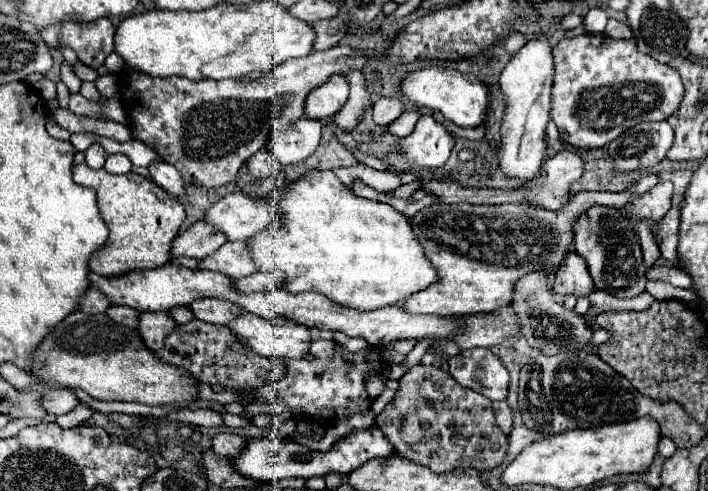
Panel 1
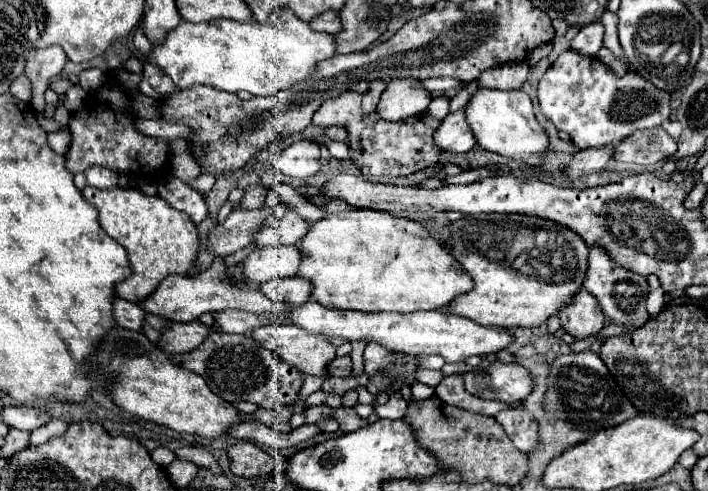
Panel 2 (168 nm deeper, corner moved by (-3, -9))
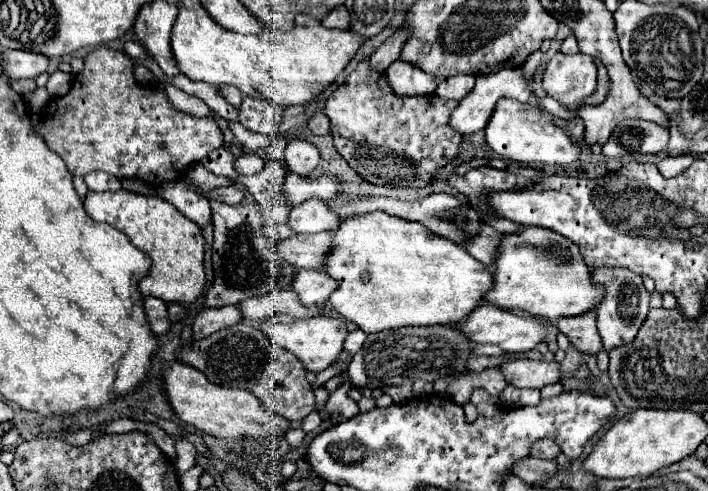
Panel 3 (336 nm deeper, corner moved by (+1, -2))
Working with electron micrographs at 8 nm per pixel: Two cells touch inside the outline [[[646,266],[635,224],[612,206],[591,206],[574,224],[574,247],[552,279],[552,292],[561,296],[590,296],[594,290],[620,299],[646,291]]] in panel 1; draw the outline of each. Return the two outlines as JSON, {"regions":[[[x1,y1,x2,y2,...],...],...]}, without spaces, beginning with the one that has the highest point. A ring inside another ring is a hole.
{"regions":[[[591,206,579,216,574,224,573,250,585,260,595,290,620,299,631,299,646,291,646,266,635,224,615,207]],[[576,251,565,255,552,279,552,292,561,296,590,296,595,290,586,262]]]}

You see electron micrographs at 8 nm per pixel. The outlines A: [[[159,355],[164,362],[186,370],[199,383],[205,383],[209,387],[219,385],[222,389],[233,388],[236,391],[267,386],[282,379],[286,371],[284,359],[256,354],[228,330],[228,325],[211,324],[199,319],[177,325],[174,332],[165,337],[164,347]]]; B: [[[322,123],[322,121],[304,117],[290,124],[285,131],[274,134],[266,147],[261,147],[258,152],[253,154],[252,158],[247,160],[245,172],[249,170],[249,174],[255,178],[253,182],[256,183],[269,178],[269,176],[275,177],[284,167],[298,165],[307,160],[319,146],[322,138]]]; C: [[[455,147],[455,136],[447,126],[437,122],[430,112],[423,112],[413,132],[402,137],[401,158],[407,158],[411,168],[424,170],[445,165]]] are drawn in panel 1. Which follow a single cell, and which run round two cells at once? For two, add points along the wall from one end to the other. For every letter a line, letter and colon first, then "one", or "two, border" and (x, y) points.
A: one
B: two, border (267, 146), (272, 156), (283, 167)
C: one

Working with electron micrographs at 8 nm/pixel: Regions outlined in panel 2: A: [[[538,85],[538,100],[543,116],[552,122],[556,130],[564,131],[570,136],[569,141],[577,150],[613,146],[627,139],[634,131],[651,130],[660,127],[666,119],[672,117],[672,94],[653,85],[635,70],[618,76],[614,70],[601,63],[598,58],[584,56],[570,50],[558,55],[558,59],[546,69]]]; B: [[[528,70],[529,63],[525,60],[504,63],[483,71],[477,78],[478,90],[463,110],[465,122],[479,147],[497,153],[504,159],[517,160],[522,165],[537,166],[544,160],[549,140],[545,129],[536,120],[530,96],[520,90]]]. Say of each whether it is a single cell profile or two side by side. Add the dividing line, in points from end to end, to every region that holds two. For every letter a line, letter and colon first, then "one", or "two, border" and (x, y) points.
A: one
B: two, border (479, 88), (501, 87), (503, 89), (517, 88), (519, 90)

